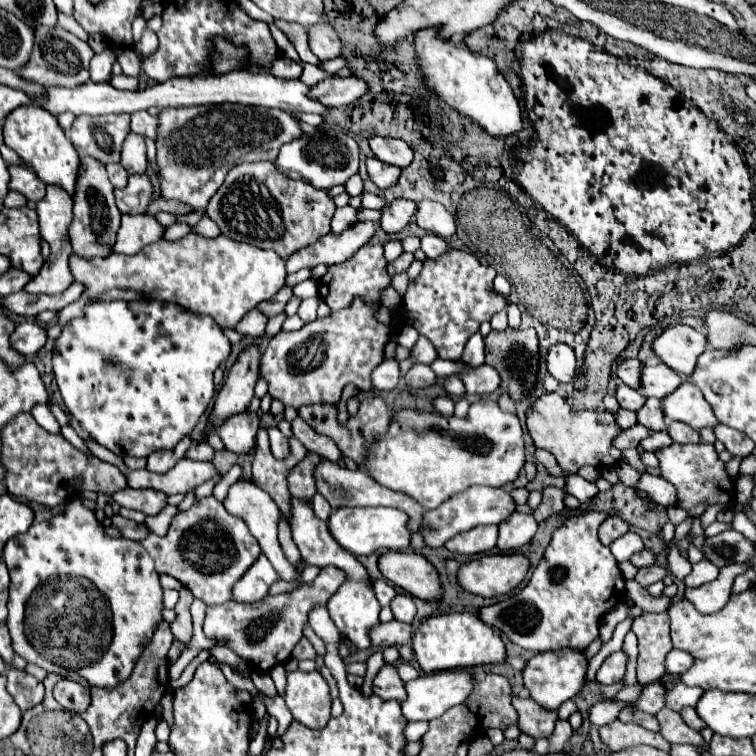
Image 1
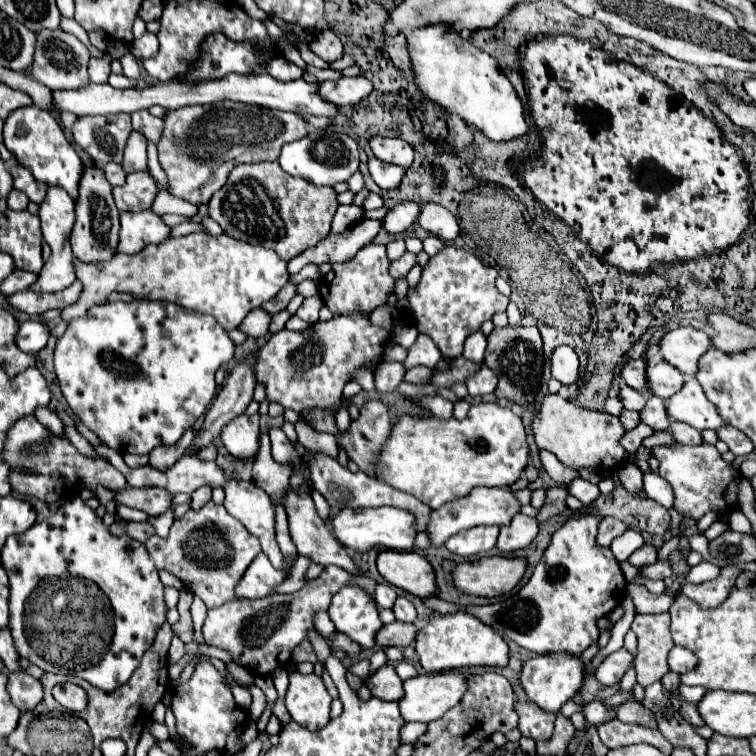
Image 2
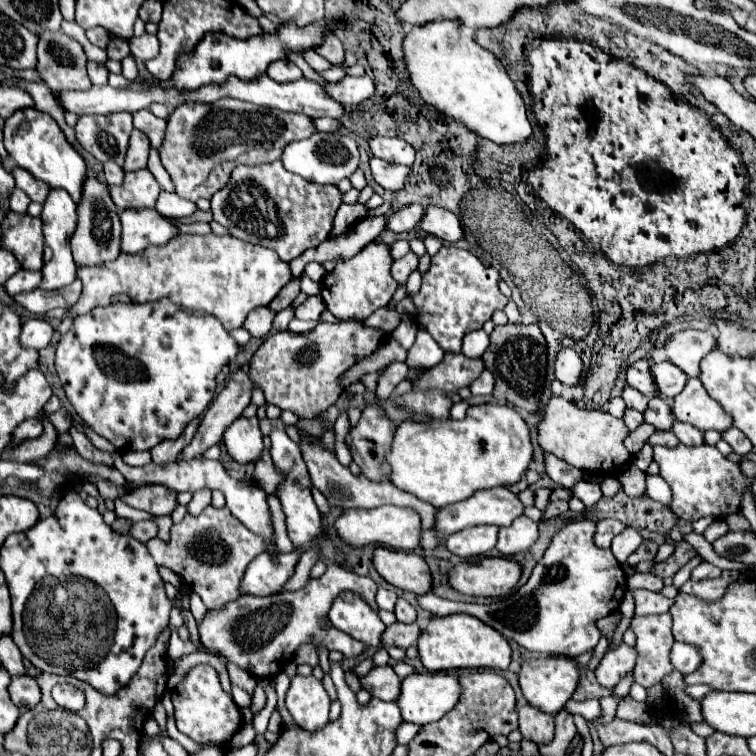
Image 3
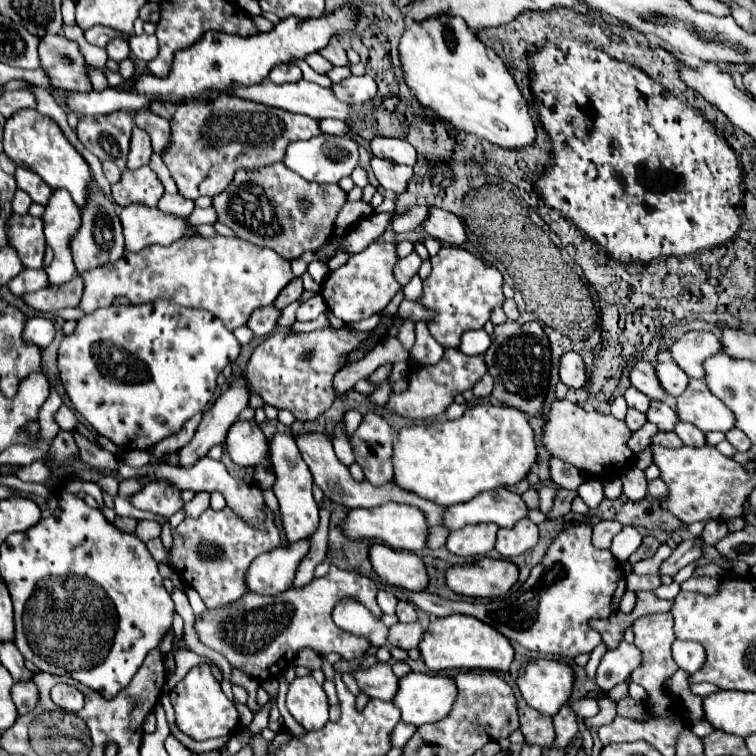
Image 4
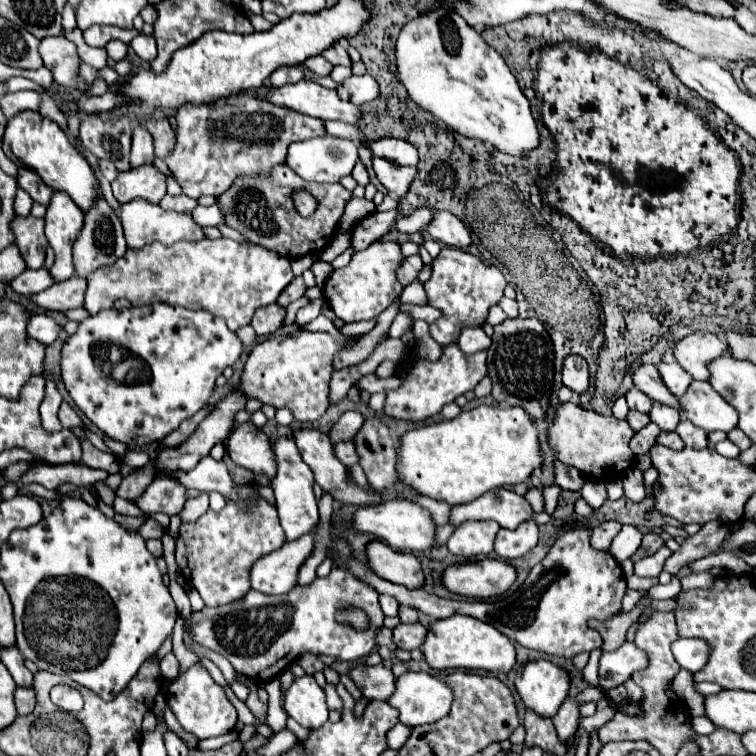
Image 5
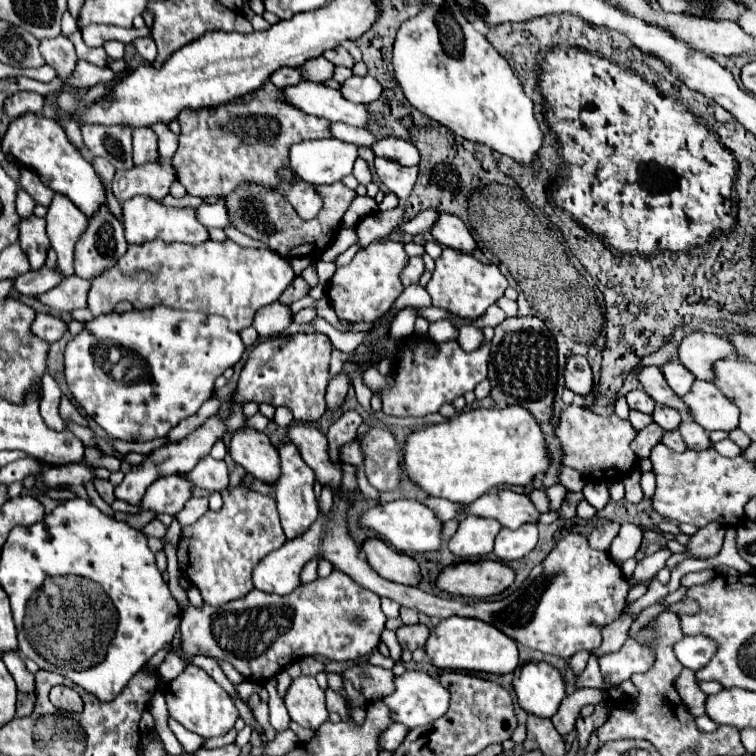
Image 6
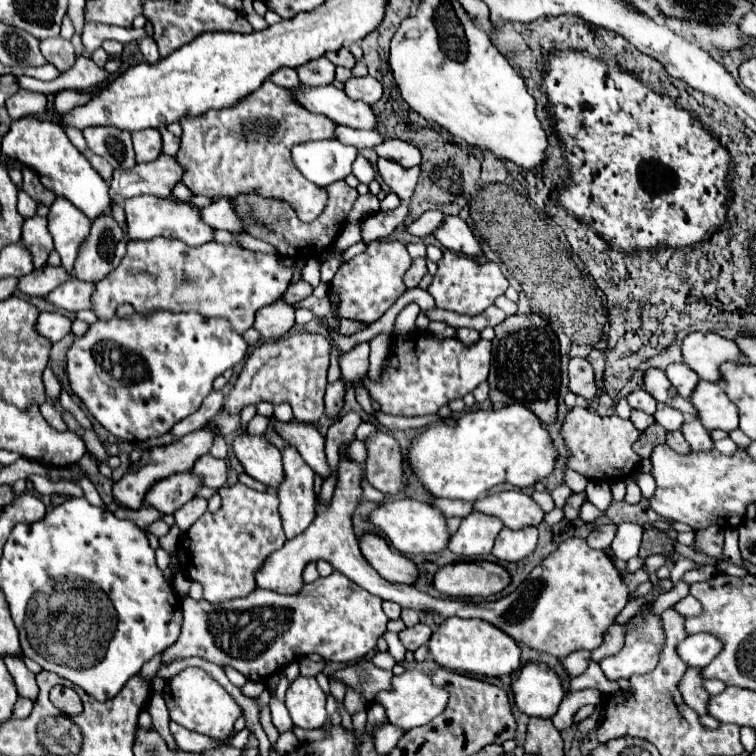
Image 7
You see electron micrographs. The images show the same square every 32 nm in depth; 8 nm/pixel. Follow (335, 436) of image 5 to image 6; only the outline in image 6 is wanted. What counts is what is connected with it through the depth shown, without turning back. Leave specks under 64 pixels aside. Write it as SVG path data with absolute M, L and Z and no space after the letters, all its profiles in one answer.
M344 412L328 430L328 442L330 442L330 452L332 460L338 460L338 448L342 444L348 444L356 438L356 430L362 424L362 416L358 412Z

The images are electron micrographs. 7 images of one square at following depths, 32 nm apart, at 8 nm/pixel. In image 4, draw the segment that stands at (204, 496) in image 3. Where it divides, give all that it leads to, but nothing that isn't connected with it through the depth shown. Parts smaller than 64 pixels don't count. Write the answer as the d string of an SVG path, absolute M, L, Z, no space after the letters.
M198 492L190 502L184 504L184 510L186 510L186 516L198 518L208 506L210 506L210 492Z

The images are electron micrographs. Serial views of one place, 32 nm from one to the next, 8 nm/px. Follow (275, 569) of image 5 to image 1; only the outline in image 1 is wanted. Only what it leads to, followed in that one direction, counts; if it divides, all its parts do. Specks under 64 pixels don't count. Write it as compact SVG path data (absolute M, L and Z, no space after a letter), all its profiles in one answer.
M262 554L256 564L232 586L232 600L240 604L254 604L268 594L268 588L278 580L276 570L268 564L268 558Z

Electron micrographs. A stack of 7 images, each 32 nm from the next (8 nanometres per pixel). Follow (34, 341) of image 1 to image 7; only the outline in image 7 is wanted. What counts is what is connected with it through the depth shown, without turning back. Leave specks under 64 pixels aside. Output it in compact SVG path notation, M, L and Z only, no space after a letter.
M42 312L36 320L36 332L44 338L48 338L50 342L58 342L62 340L66 334L70 334L70 324L72 320L56 314L56 312Z

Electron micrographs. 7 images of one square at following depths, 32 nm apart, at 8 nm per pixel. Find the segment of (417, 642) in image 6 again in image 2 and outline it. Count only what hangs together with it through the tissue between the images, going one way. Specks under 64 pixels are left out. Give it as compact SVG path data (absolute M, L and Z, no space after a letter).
M392 622L392 624L384 624L378 632L376 632L376 646L380 648L388 648L388 646L398 646L404 648L408 644L412 644L412 640L416 638L416 626L414 624L406 624L406 622Z

